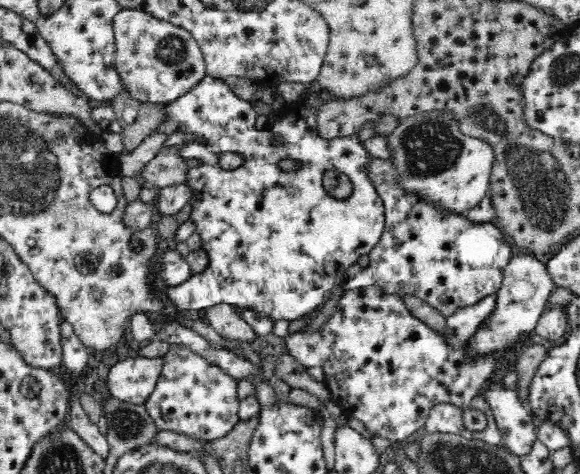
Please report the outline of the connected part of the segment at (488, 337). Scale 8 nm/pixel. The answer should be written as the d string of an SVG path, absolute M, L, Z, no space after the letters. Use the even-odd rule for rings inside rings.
M518 254L509 261L504 268L504 279L498 290L498 301L495 307L495 320L491 331L477 331L475 333L475 347L489 352L491 348L501 348L501 344L513 340L513 336L527 331L533 332L540 314L547 308L549 298L555 289L556 282L549 272L544 258L530 254Z

